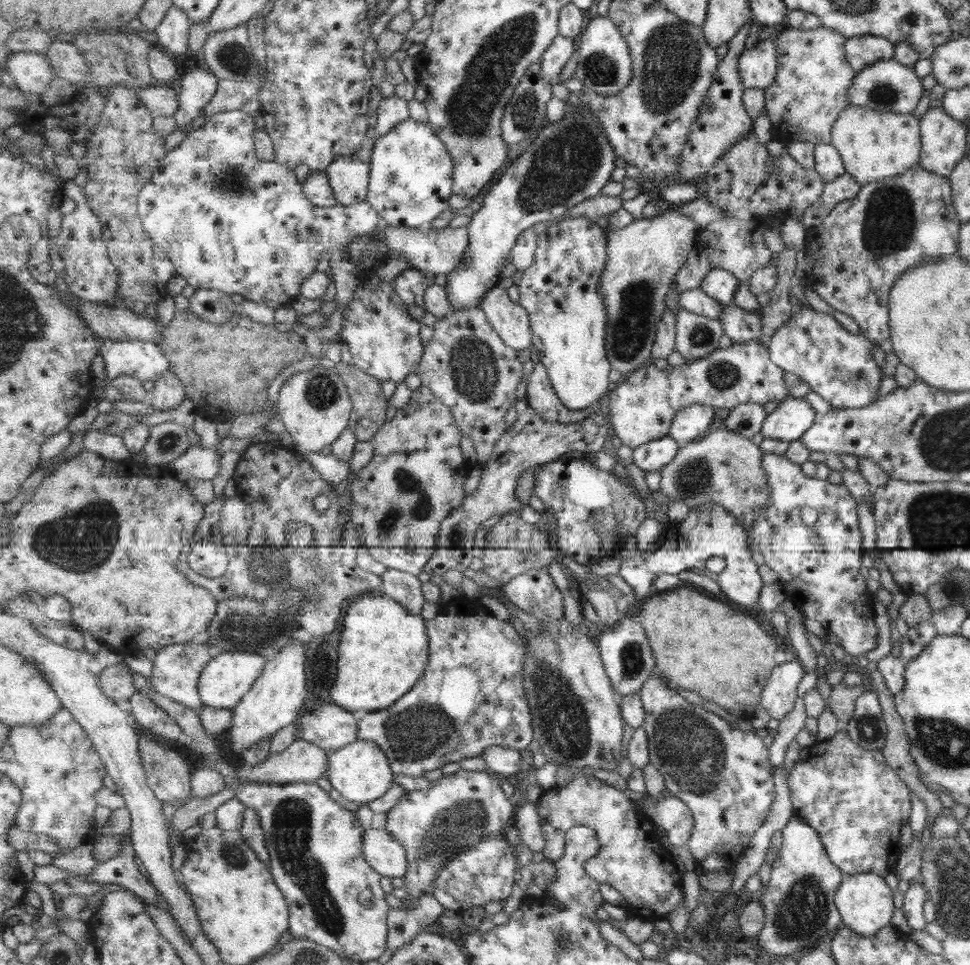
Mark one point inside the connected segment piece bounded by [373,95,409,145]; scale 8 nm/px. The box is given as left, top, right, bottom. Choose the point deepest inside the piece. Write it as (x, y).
(393, 110)

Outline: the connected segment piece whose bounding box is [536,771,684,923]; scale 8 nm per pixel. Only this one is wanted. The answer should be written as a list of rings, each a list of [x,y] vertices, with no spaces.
[[[578,771],[566,786],[556,786],[541,794],[536,807],[541,817],[541,828],[547,844],[542,850],[545,860],[556,861],[565,856],[565,834],[574,826],[588,826],[597,832],[599,852],[585,862],[585,870],[597,882],[615,888],[631,906],[637,907],[637,916],[653,923],[667,920],[675,906],[683,900],[684,873],[677,869],[673,855],[665,848],[661,829],[625,796],[625,792],[597,780],[585,771]]]

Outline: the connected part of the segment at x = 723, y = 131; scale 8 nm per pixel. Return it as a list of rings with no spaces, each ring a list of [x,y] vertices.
[[[745,23],[740,28],[737,34],[733,35],[728,40],[728,49],[726,55],[720,60],[719,66],[716,67],[715,78],[712,79],[712,84],[707,92],[709,96],[709,107],[705,107],[701,114],[697,116],[697,122],[692,126],[692,134],[689,135],[688,142],[685,143],[683,157],[681,157],[680,168],[673,177],[669,177],[669,182],[649,181],[640,178],[640,189],[645,193],[657,195],[662,189],[669,184],[678,182],[695,183],[697,179],[705,178],[709,171],[716,167],[720,162],[721,156],[725,156],[724,152],[732,147],[741,137],[751,135],[753,132],[753,124],[755,120],[751,119],[743,105],[743,87],[737,75],[736,62],[740,54],[743,52],[743,44],[745,38],[749,34],[751,24]]]

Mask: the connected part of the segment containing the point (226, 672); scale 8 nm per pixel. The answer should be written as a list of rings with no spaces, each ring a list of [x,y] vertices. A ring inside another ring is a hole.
[[[225,651],[211,659],[200,680],[200,695],[206,706],[215,709],[233,710],[239,706],[244,696],[253,689],[265,670],[269,660],[259,654]]]

